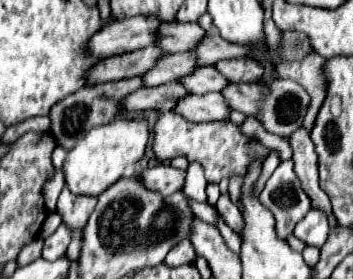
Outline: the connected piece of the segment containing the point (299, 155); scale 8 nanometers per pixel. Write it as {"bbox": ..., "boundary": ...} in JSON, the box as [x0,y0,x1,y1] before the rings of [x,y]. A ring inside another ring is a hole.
{"bbox":[289,126,331,208],"boundary":[[[299,126],[289,138],[291,150],[293,150],[293,162],[295,162],[295,172],[303,184],[303,190],[311,196],[313,208],[331,208],[327,194],[319,188],[319,174],[317,174],[317,156],[315,148],[309,138],[309,130],[305,126]]]}

